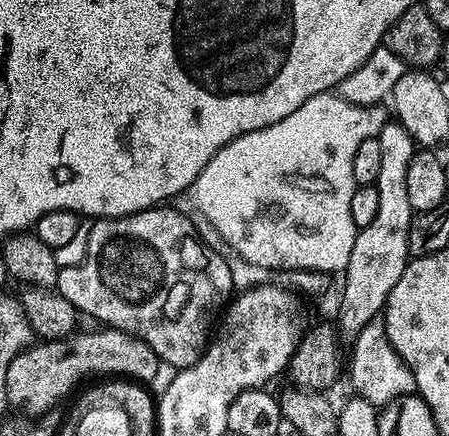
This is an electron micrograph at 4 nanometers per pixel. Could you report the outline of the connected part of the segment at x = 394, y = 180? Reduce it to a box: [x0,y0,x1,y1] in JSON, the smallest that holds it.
[336,121,416,341]

